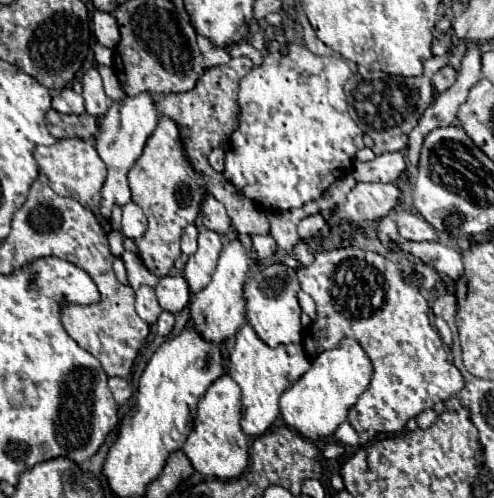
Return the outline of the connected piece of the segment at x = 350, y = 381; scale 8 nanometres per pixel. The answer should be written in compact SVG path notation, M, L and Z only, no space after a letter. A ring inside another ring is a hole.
M343 339L339 347L319 353L313 359L311 369L281 395L279 407L283 421L305 439L331 437L347 419L347 413L357 403L359 395L367 389L371 373L371 361L361 345L355 339Z

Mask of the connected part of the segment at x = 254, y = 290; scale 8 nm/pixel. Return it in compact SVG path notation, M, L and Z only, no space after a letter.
M273 263L253 275L243 287L245 299L245 321L255 329L259 339L269 347L277 347L281 343L299 343L301 341L301 307L297 303L299 281L295 269L285 267L283 263Z

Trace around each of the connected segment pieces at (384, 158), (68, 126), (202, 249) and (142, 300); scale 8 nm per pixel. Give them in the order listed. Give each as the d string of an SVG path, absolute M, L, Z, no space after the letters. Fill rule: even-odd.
M383 153L367 163L355 163L353 177L357 181L377 181L377 183L393 183L405 169L403 155L397 153Z
M55 109L47 111L47 129L55 139L67 139L67 137L79 137L89 141L89 137L97 135L99 123L89 113L83 115L63 115Z
M201 231L199 233L199 249L195 255L189 257L185 269L183 269L183 277L189 283L189 289L193 293L199 293L207 287L207 283L211 281L211 275L215 271L219 253L221 253L223 245L221 245L221 237L215 231Z
M141 287L137 291L137 301L135 301L135 309L137 309L137 315L149 323L149 325L155 325L159 313L163 311L157 303L157 297L155 297L155 291L151 287Z

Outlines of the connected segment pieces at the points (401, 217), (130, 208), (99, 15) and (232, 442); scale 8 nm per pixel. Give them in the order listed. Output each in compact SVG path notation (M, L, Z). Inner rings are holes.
M405 209L397 211L399 235L407 241L437 241L437 231L419 215Z
M133 201L127 203L123 207L123 235L127 235L129 239L135 239L135 237L141 237L145 229L147 229L147 219L141 207L135 205Z
M95 11L93 13L93 31L95 31L97 41L103 43L105 47L115 47L119 41L119 27L111 13Z
M221 375L199 399L197 405L197 421L193 431L189 433L183 453L203 477L217 479L235 479L247 469L249 463L249 442L247 435L241 431L241 393L239 385L231 381L229 375Z

